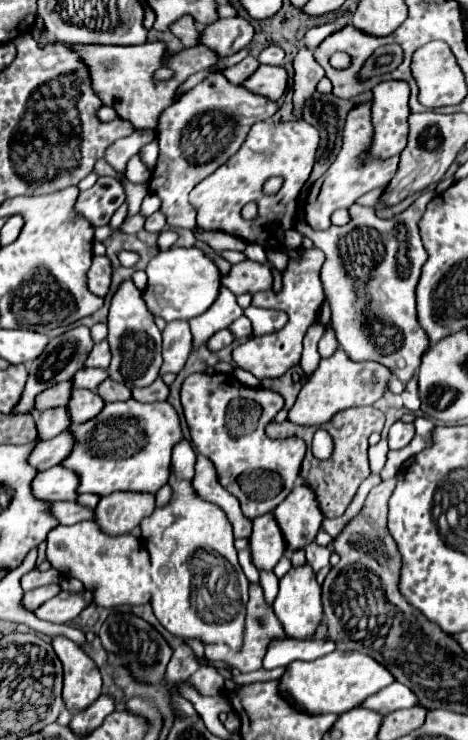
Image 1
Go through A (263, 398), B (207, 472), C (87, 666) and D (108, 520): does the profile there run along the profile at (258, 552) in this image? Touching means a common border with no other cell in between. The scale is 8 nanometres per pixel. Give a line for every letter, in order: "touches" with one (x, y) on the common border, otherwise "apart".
A: touches (261, 515)
B: touches (251, 530)
C: apart
D: apart

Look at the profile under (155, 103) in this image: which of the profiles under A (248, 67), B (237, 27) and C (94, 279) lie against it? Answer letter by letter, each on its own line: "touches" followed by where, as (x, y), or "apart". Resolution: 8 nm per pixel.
A: apart
B: touches (204, 46)
C: apart

